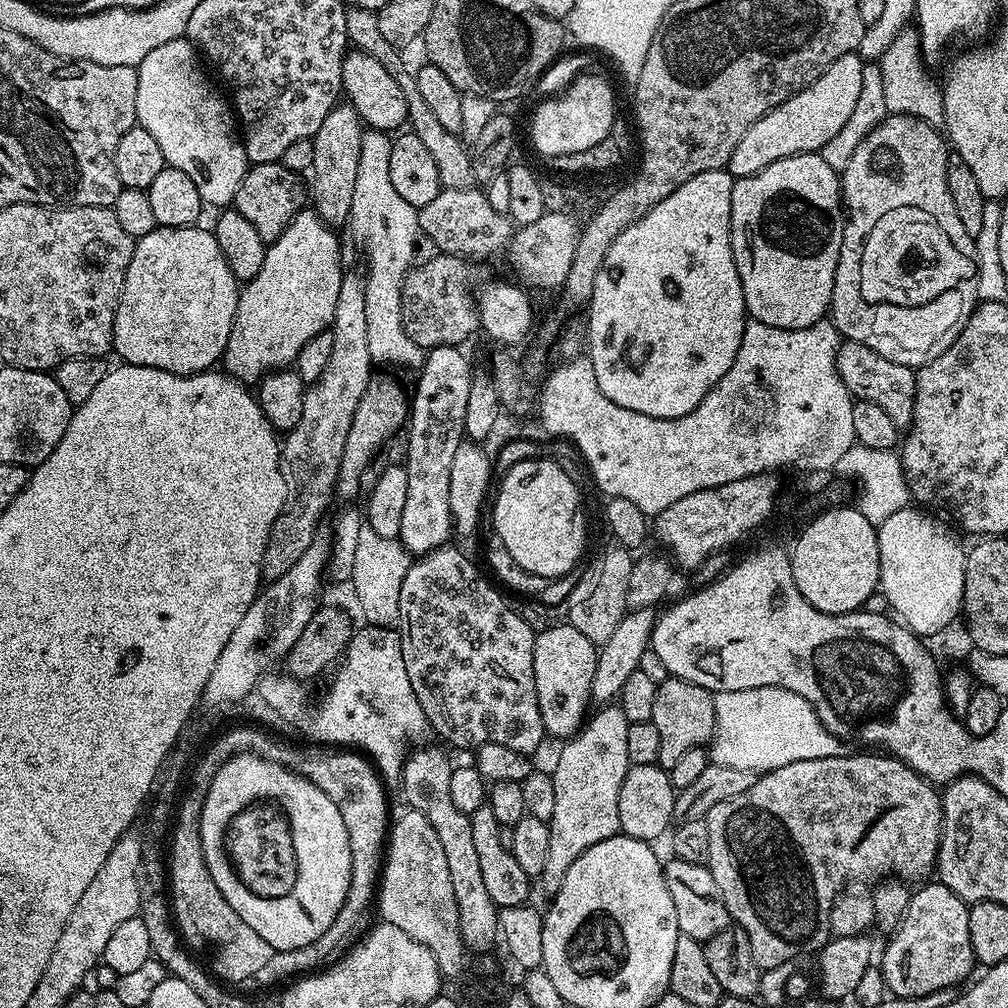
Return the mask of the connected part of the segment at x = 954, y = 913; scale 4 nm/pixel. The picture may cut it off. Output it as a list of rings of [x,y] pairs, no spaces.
[[[927,884],[909,895],[904,921],[887,937],[884,961],[878,964],[892,996],[914,998],[934,994],[934,990],[956,988],[977,967],[976,955],[970,946],[969,905],[945,884]]]

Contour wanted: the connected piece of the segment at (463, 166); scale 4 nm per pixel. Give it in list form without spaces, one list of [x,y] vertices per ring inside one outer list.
[[[349,7],[346,11],[346,34],[353,49],[370,54],[370,58],[375,58],[380,65],[386,66],[390,78],[394,78],[394,82],[398,82],[398,86],[402,86],[402,94],[406,94],[408,124],[411,131],[415,132],[418,138],[422,138],[422,142],[430,149],[430,155],[434,157],[434,162],[438,165],[441,189],[473,187],[476,179],[469,147],[457,133],[446,130],[446,126],[441,126],[437,116],[430,111],[430,106],[426,106],[422,93],[418,90],[418,82],[413,69],[411,67],[408,69],[408,64],[404,61],[403,54],[400,53],[403,51],[397,45],[391,44],[382,34],[376,12],[365,8]]]

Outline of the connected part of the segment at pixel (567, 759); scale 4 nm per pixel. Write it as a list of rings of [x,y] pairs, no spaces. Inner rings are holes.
[[[609,702],[597,707],[587,717],[586,723],[560,752],[556,769],[550,775],[554,782],[554,814],[548,821],[550,851],[546,867],[538,877],[548,894],[555,894],[566,878],[566,870],[598,842],[620,832],[618,822],[618,794],[629,770],[626,754],[626,714],[622,714],[619,703]]]

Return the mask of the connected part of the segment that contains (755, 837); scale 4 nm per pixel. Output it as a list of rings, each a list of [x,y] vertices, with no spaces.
[[[845,754],[834,758],[809,758],[806,762],[790,762],[790,766],[778,766],[778,770],[757,775],[754,786],[738,794],[738,798],[730,798],[730,802],[718,802],[718,806],[714,806],[708,812],[706,817],[710,838],[708,869],[714,874],[714,882],[718,882],[718,890],[726,902],[726,910],[735,927],[746,930],[750,938],[750,950],[754,950],[754,962],[758,962],[761,970],[782,966],[782,962],[799,961],[799,956],[804,956],[807,952],[812,954],[820,952],[821,947],[830,939],[832,931],[830,914],[834,902],[845,891],[844,883],[847,882],[848,876],[853,876],[856,880],[873,879],[872,881],[893,876],[905,882],[913,882],[912,880],[920,879],[923,881],[925,879],[923,876],[935,869],[942,830],[941,793],[923,776],[918,775],[909,764],[903,764],[895,756],[864,755],[868,756]]]

